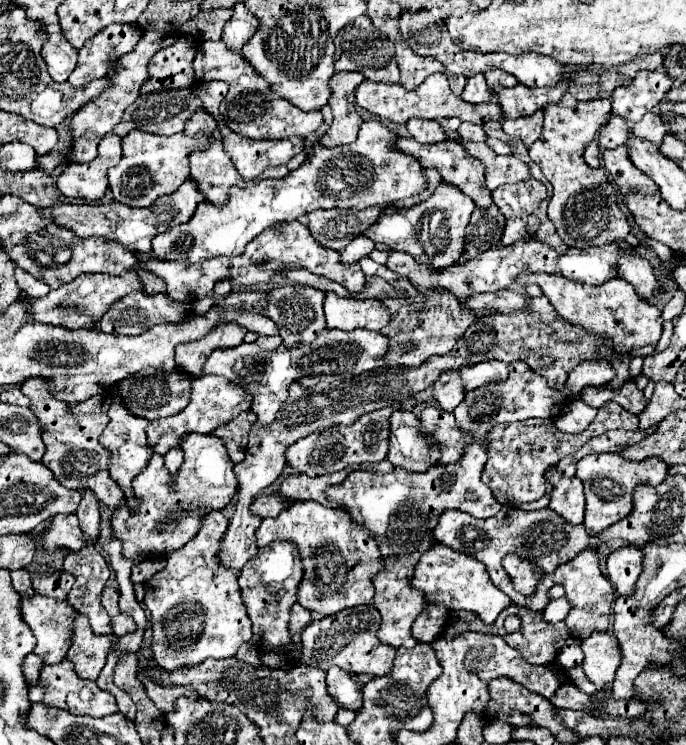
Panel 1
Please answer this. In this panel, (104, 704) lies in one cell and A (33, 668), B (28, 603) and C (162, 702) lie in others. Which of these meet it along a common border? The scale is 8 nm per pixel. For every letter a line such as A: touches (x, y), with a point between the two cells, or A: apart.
A: touches (39, 672)
B: touches (55, 662)
C: apart

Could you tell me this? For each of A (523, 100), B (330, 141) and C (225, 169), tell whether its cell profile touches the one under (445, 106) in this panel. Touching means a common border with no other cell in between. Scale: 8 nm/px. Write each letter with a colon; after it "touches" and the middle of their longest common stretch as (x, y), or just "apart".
A: touches (499, 107)
B: touches (355, 90)
C: apart

